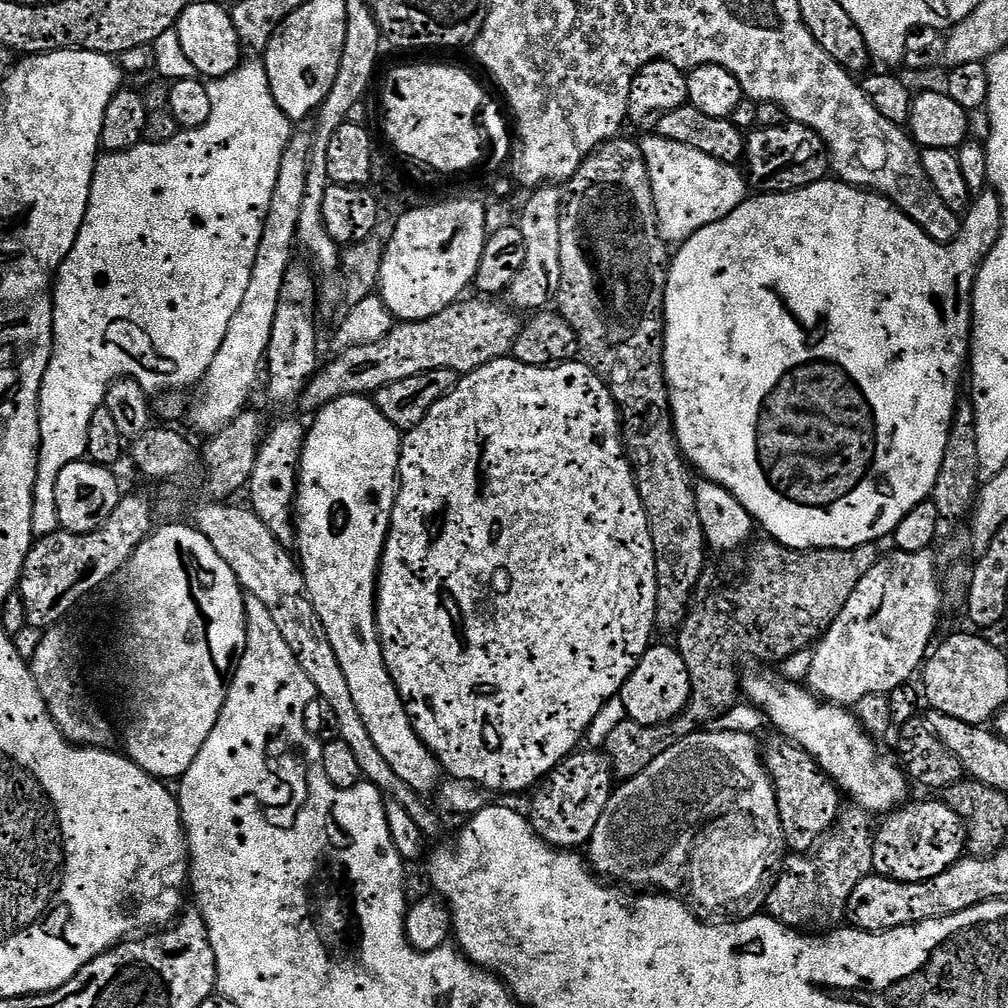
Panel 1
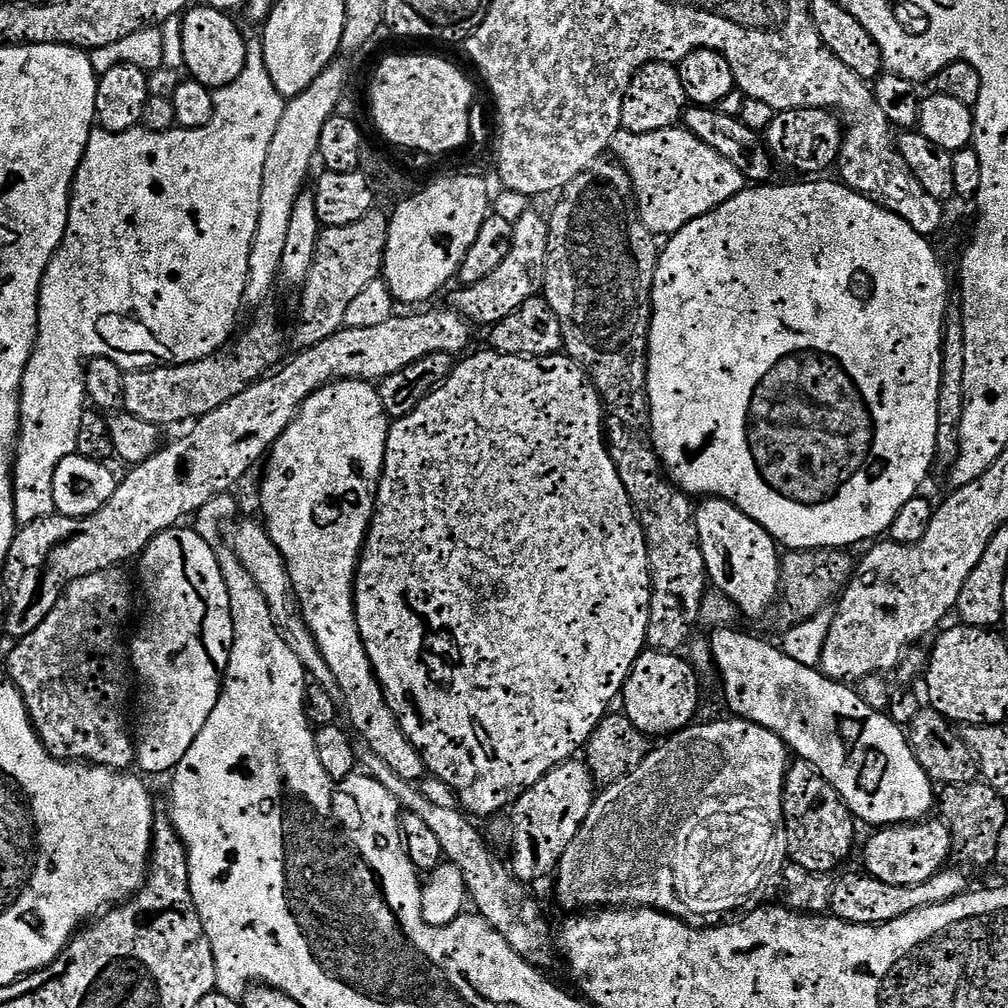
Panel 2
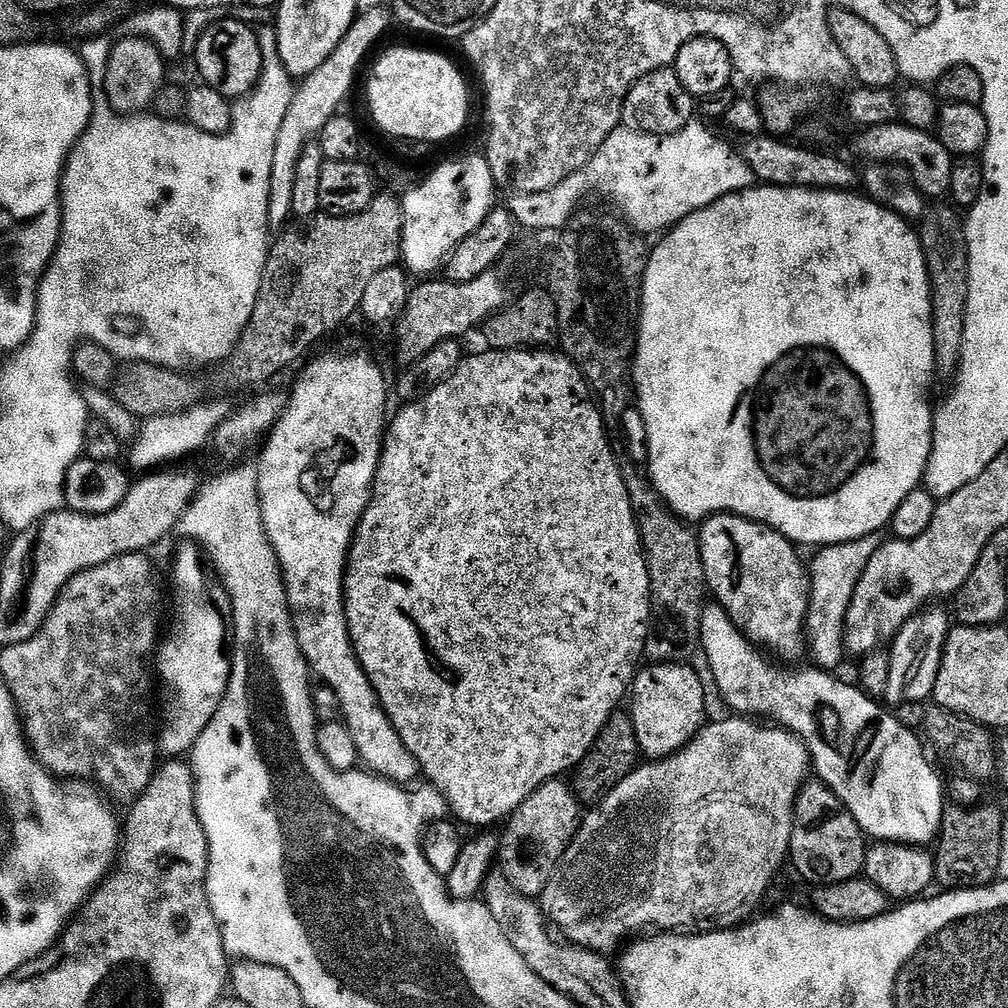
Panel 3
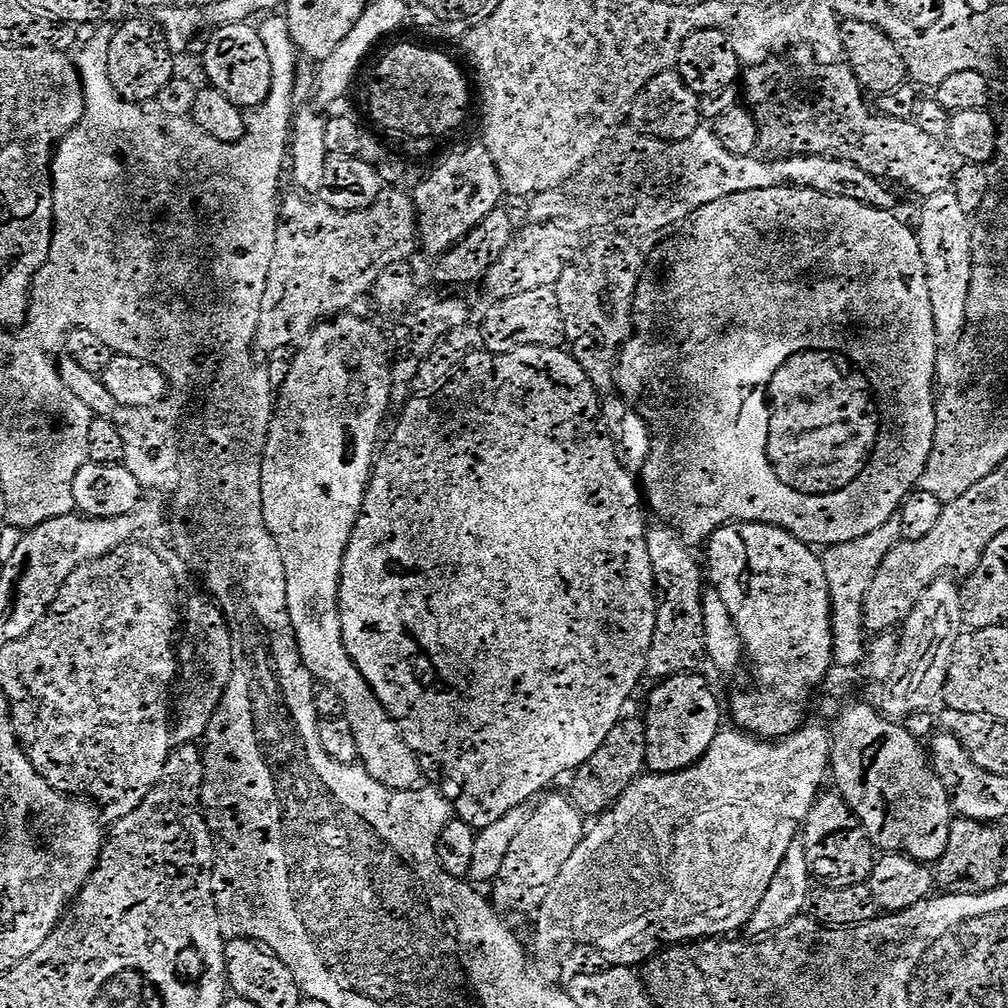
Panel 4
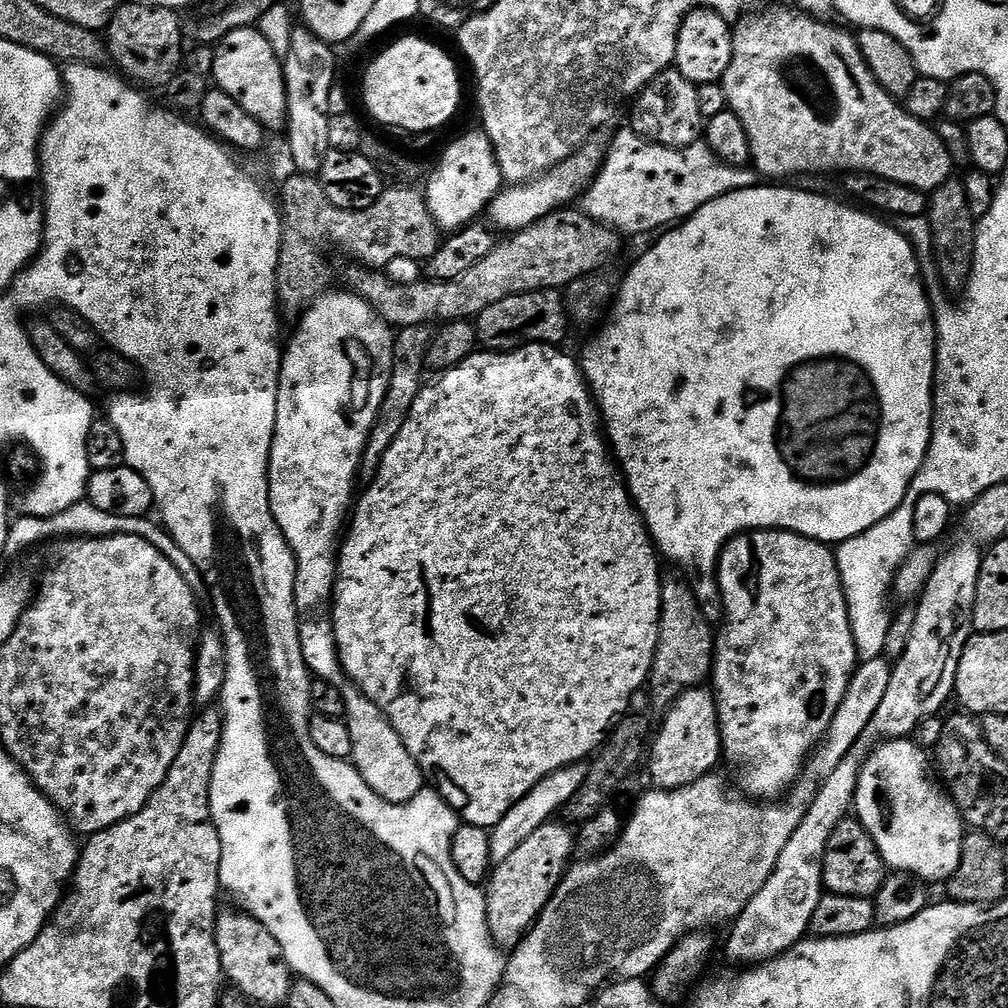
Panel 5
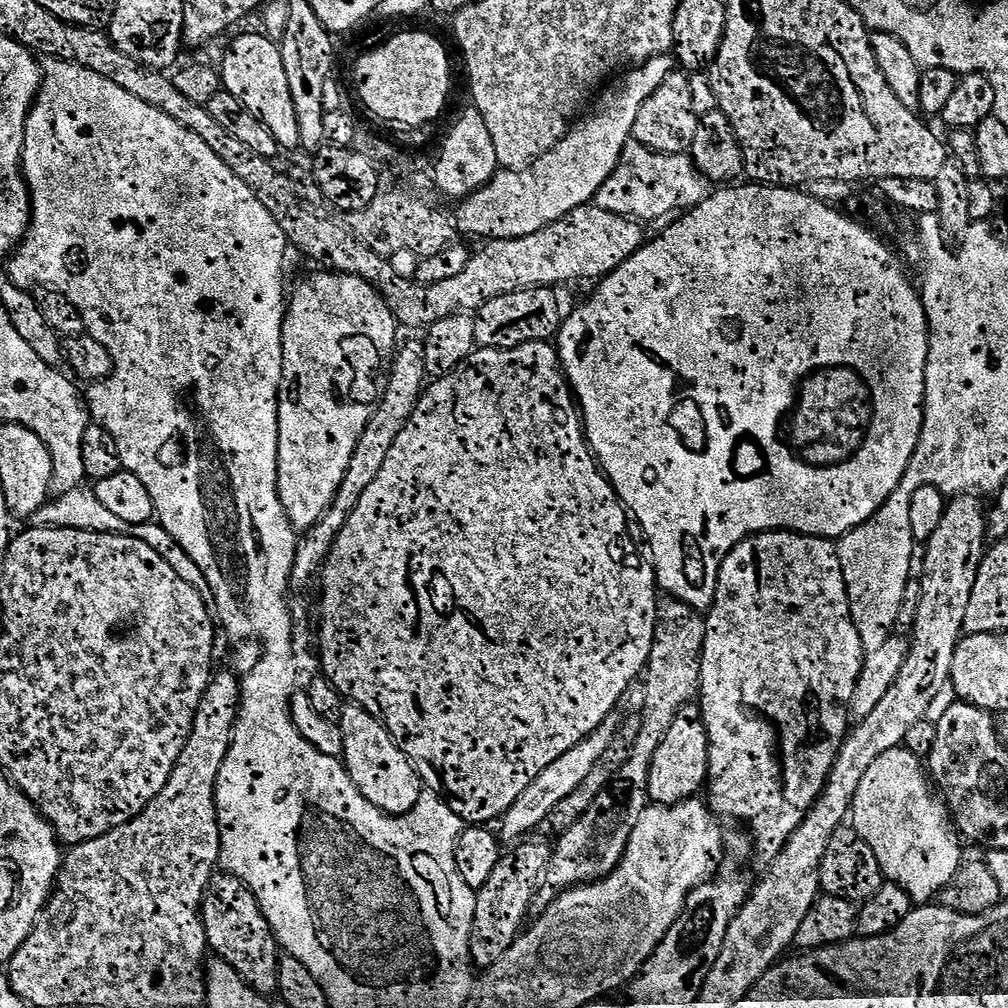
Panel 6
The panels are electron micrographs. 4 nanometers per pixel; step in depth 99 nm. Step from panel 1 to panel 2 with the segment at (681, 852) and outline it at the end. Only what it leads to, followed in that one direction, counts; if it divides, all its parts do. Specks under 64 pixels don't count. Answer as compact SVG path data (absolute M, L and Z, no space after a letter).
M727 718L728 720L712 720L709 724L693 723L680 732L663 741L661 748L653 747L648 757L630 774L620 780L613 780L593 799L590 814L586 822L578 830L574 842L566 846L566 854L562 854L554 873L556 892L560 895L560 904L564 908L580 908L576 910L635 910L638 908L654 908L675 916L698 928L716 926L725 919L727 912L740 908L764 883L772 871L783 873L789 863L788 831L784 825L784 776L790 763L790 749L778 734L766 730L749 720Z

